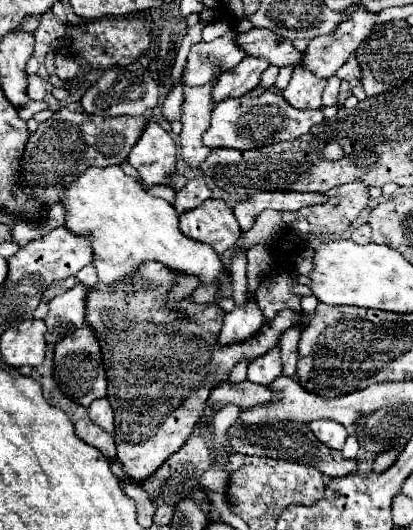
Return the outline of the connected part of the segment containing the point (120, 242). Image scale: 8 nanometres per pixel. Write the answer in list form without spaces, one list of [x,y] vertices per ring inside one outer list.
[[[121,166],[87,168],[73,184],[69,184],[69,188],[65,188],[61,202],[69,210],[67,228],[73,234],[91,232],[93,264],[103,286],[115,284],[117,280],[129,280],[135,288],[149,288],[149,280],[139,274],[141,264],[149,260],[165,264],[179,276],[195,276],[203,286],[217,284],[219,288],[225,288],[231,284],[231,274],[213,248],[181,234],[173,204],[145,192],[135,178],[123,174]]]

